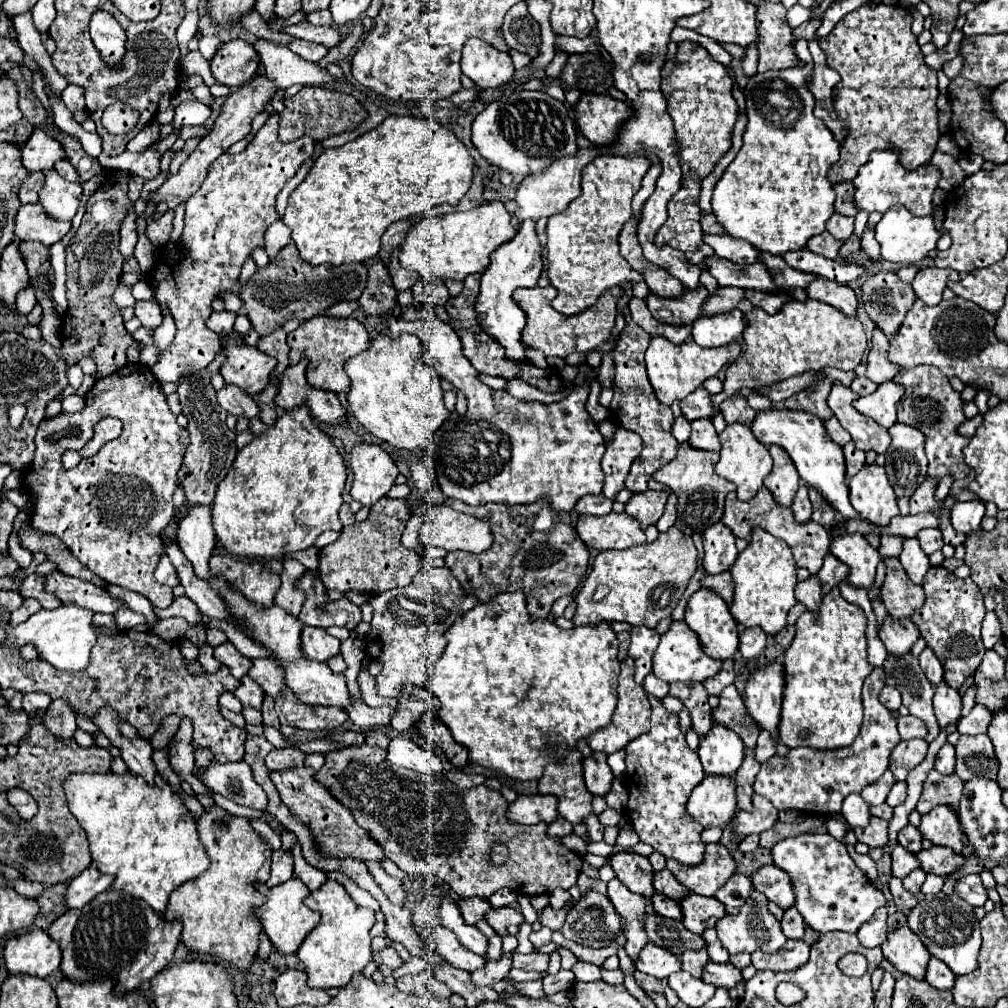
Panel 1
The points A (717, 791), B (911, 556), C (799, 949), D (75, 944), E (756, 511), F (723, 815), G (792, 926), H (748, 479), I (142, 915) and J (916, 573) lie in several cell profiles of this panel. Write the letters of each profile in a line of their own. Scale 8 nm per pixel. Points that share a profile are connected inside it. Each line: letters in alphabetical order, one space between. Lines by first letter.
A F
B J
C
D I
E
G
H

